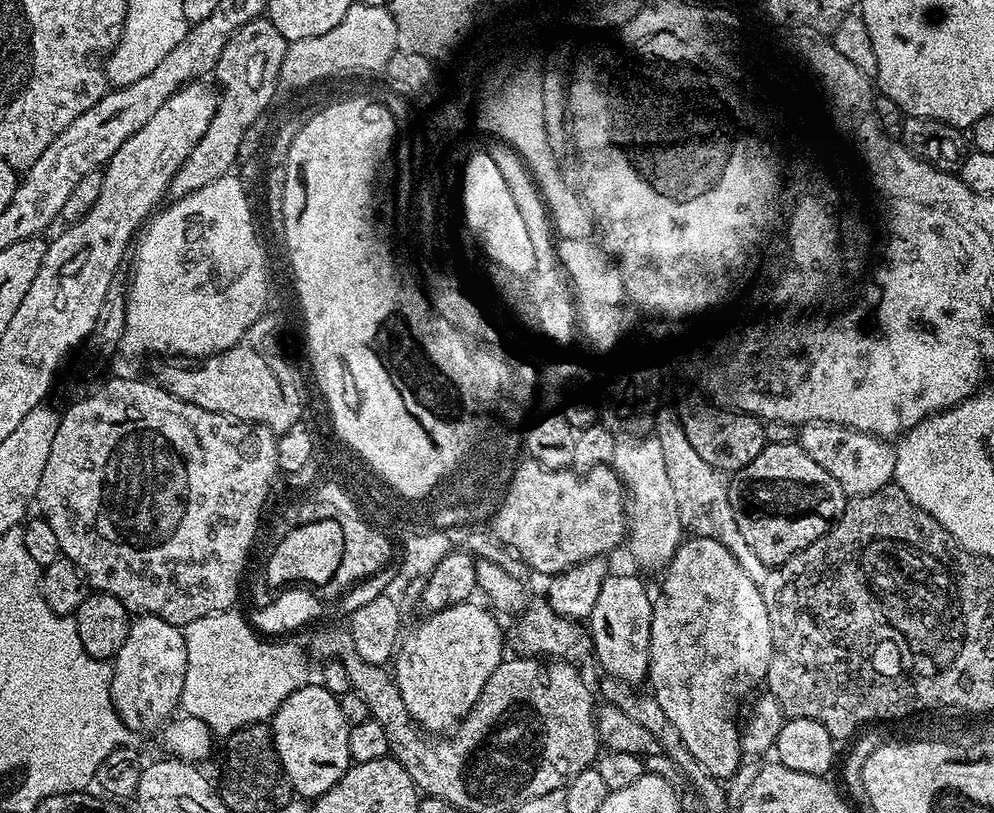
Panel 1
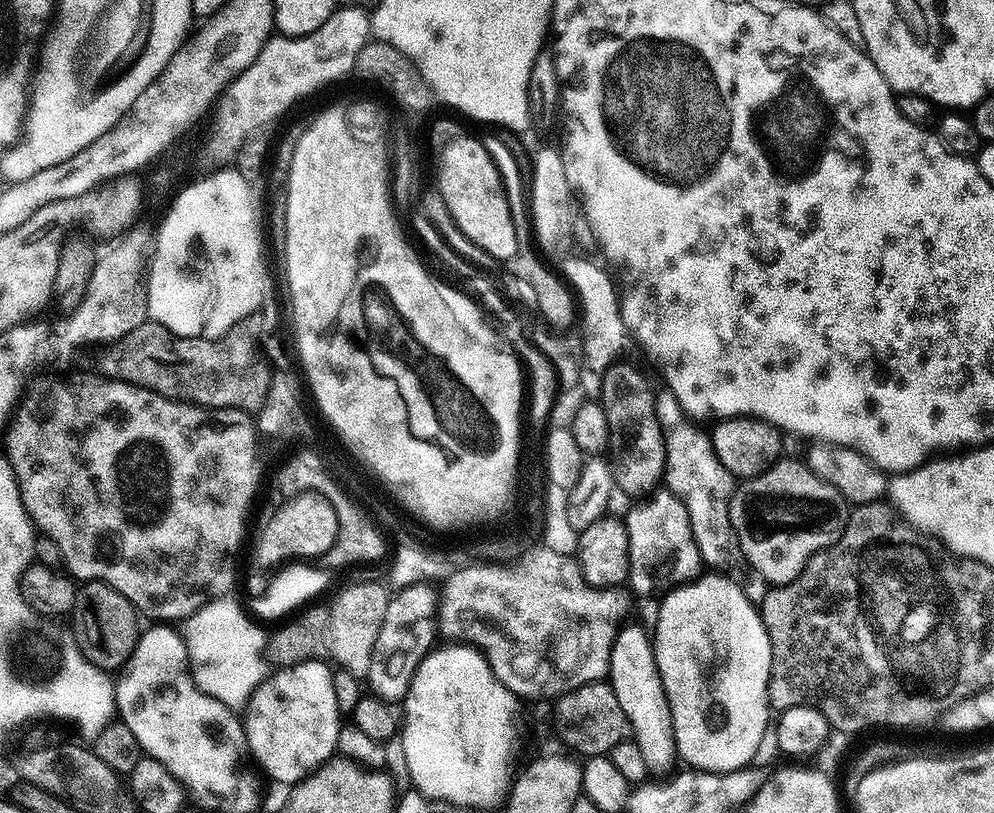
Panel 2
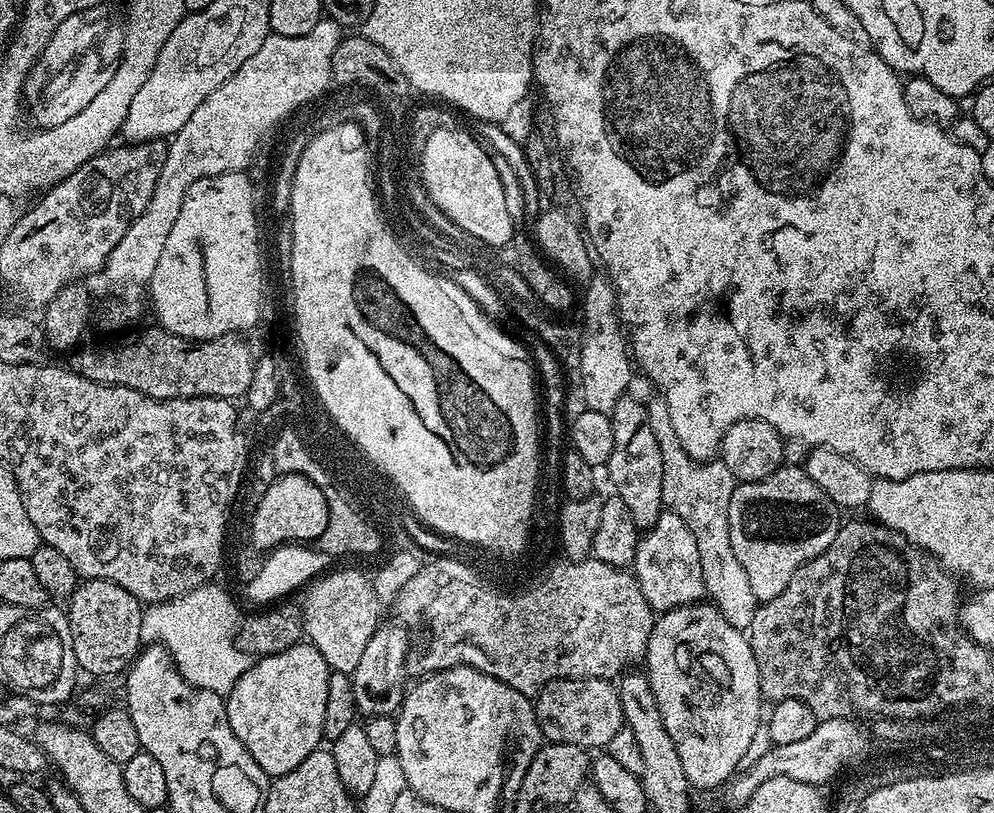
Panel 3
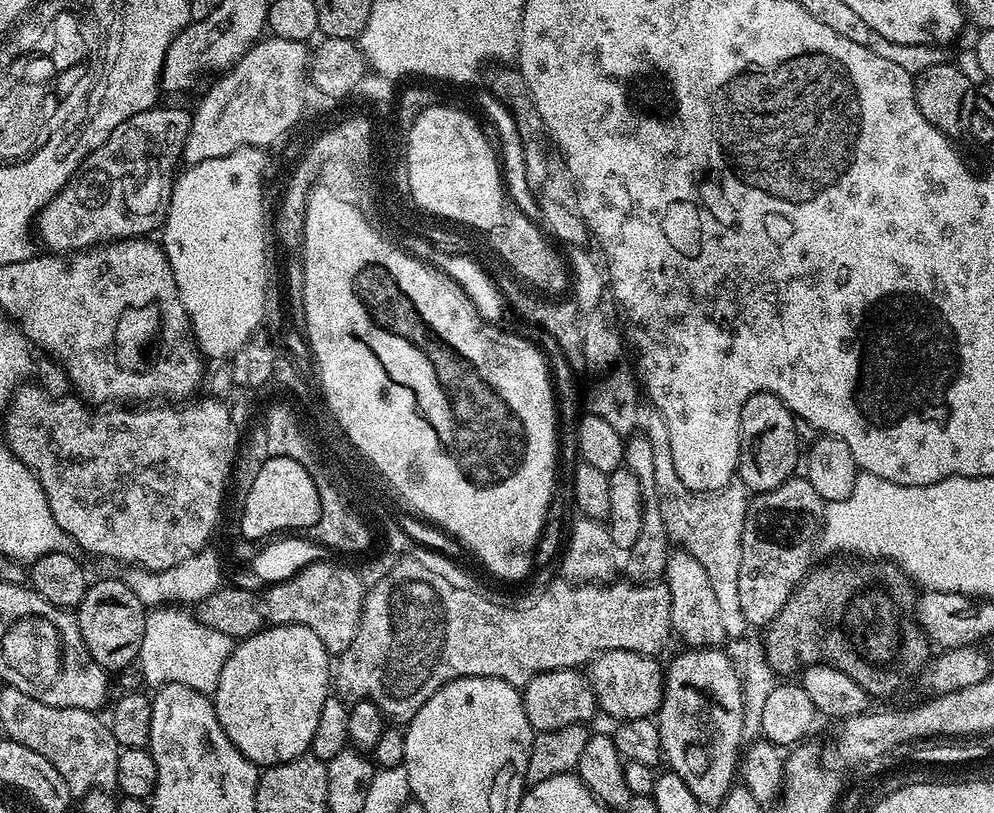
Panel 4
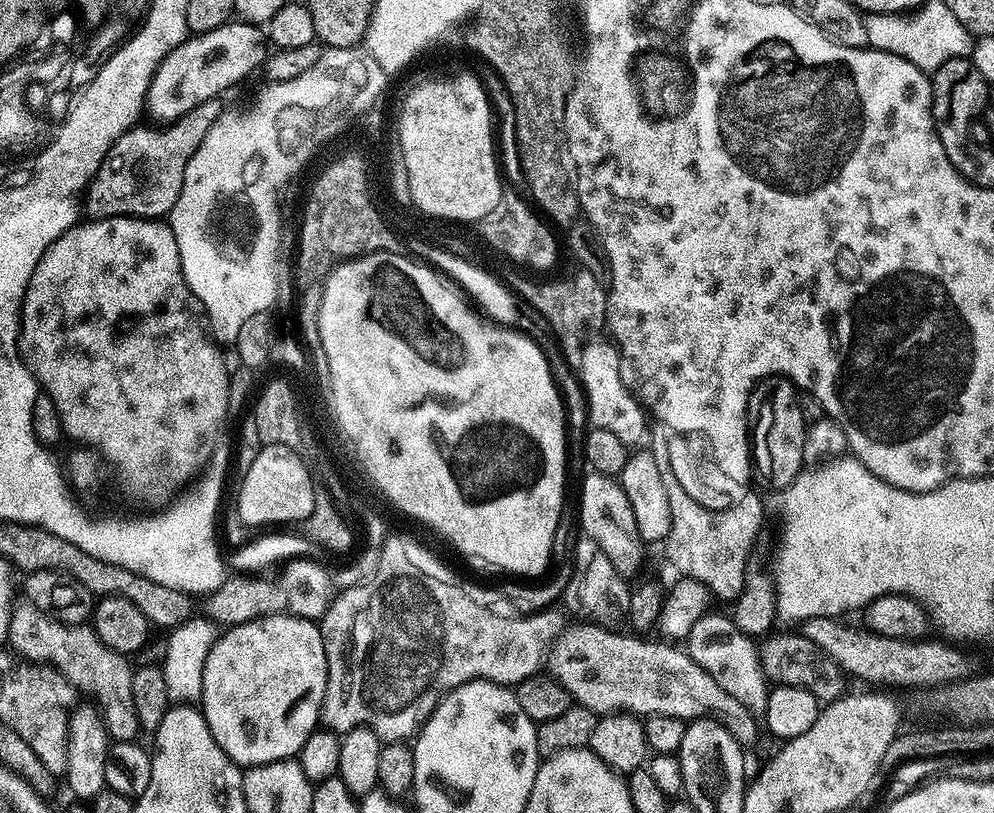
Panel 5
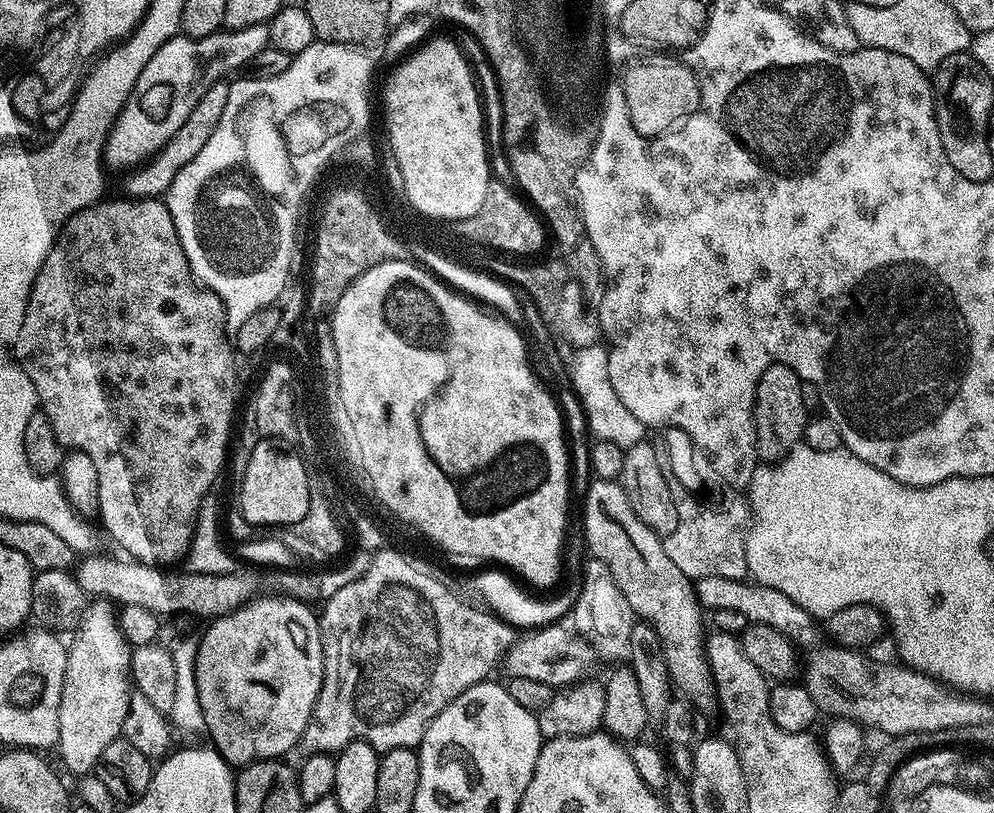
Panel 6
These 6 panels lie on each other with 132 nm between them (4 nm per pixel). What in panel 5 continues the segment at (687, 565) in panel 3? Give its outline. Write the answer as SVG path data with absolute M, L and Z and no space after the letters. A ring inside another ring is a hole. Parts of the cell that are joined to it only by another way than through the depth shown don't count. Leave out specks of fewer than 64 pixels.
M705 611L704 616L694 622L686 641L688 656L698 662L698 666L702 666L702 670L706 670L706 674L726 690L726 694L738 698L738 702L752 712L762 714L766 710L770 684L761 668L757 641L746 635L731 615L719 616L712 611Z

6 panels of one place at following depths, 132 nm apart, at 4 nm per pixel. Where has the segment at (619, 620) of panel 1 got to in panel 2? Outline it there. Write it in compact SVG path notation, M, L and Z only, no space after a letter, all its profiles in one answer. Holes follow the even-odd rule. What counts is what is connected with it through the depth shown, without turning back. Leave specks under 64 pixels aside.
M628 624L625 628L623 625L617 631L612 638L606 680L614 690L614 698L618 698L618 706L622 706L622 714L626 714L630 739L638 746L638 750L642 750L642 758L646 761L649 773L671 773L677 767L675 764L678 764L674 726L649 633L644 633L636 624Z

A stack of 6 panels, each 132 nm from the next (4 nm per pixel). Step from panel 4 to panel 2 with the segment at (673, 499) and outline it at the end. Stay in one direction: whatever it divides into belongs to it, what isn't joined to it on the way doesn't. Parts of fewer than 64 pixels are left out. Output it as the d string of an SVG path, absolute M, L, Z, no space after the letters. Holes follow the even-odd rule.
M667 390L656 392L656 413L660 429L664 435L664 445L666 446L666 462L664 463L664 479L667 491L673 492L676 497L686 506L686 514L690 518L690 526L694 534L694 542L700 551L701 561L708 564L709 569L717 573L733 578L740 578L746 572L746 561L738 538L734 534L734 526L730 522L730 502L734 491L734 477L722 462L718 462L718 454L714 454L711 437L702 429L696 426L697 421L685 412L684 407L674 398L674 394Z

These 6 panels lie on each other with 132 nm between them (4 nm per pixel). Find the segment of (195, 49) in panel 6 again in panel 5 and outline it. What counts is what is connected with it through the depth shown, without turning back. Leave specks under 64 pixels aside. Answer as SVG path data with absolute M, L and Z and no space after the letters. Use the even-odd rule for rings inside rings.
M229 22L218 26L209 32L189 35L187 40L183 40L158 66L154 78L148 91L148 102L146 105L147 115L153 116L156 122L171 122L194 110L194 106L202 106L202 102L223 97L223 92L227 88L232 88L235 84L240 84L256 67L263 65L266 60L266 32L263 27L255 24L245 24L243 22Z

